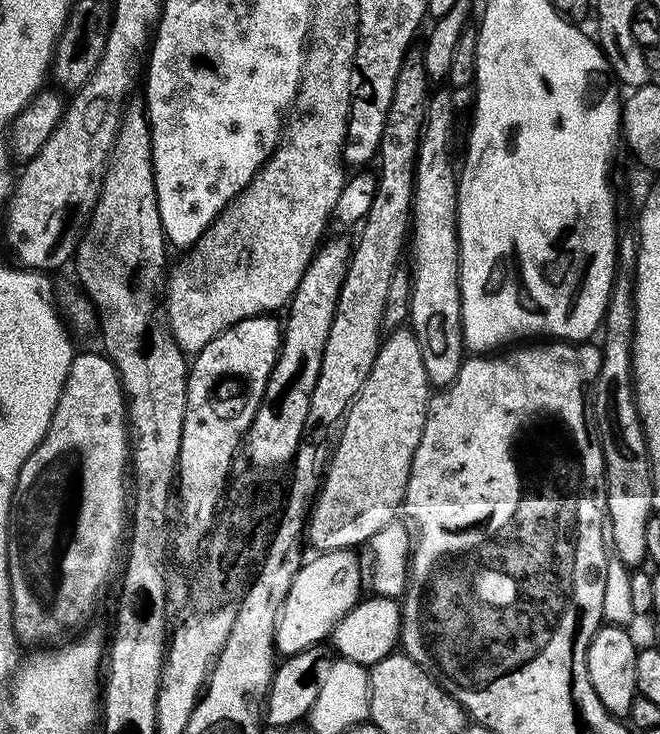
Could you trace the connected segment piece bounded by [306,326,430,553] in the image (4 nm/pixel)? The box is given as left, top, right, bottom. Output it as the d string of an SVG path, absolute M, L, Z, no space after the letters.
M408 326L389 331L383 337L378 354L374 358L374 366L362 390L352 401L352 406L342 421L342 427L339 429L340 441L332 452L332 461L329 464L327 461L320 492L313 503L312 514L308 517L306 540L311 547L312 544L316 547L317 553L343 548L359 549L359 544L360 547L367 545L368 541L374 538L374 534L382 530L382 526L397 519L404 503L410 466L414 462L414 450L418 450L418 442L422 438L422 426L426 422L429 399L430 385L418 338Z

